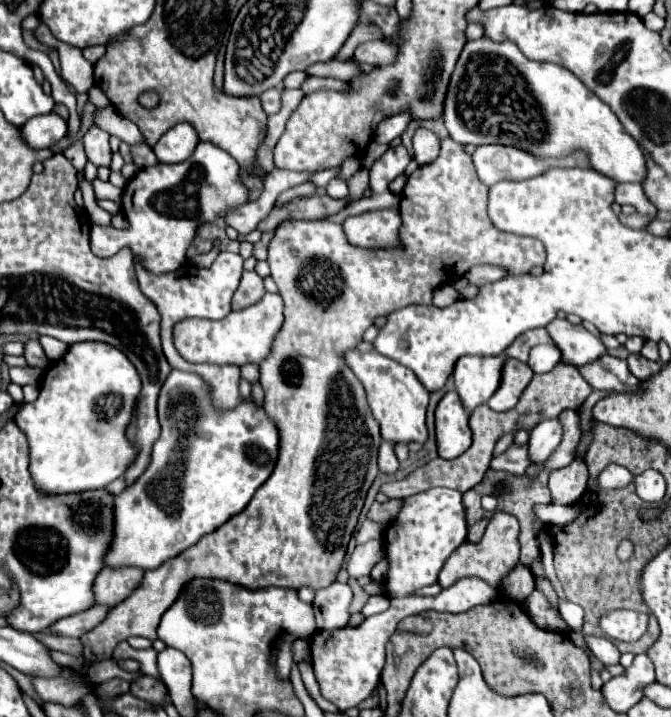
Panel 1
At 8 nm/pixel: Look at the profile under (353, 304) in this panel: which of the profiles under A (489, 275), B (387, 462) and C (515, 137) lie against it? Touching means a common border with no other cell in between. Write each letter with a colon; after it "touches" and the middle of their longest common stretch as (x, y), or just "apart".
A: touches (489, 265)
B: touches (376, 457)
C: touches (455, 141)

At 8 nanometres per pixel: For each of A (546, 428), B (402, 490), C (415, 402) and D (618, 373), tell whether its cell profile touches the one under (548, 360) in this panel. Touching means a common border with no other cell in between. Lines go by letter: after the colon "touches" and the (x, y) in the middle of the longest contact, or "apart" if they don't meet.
A: apart
B: touches (549, 370)
C: apart
D: apart

